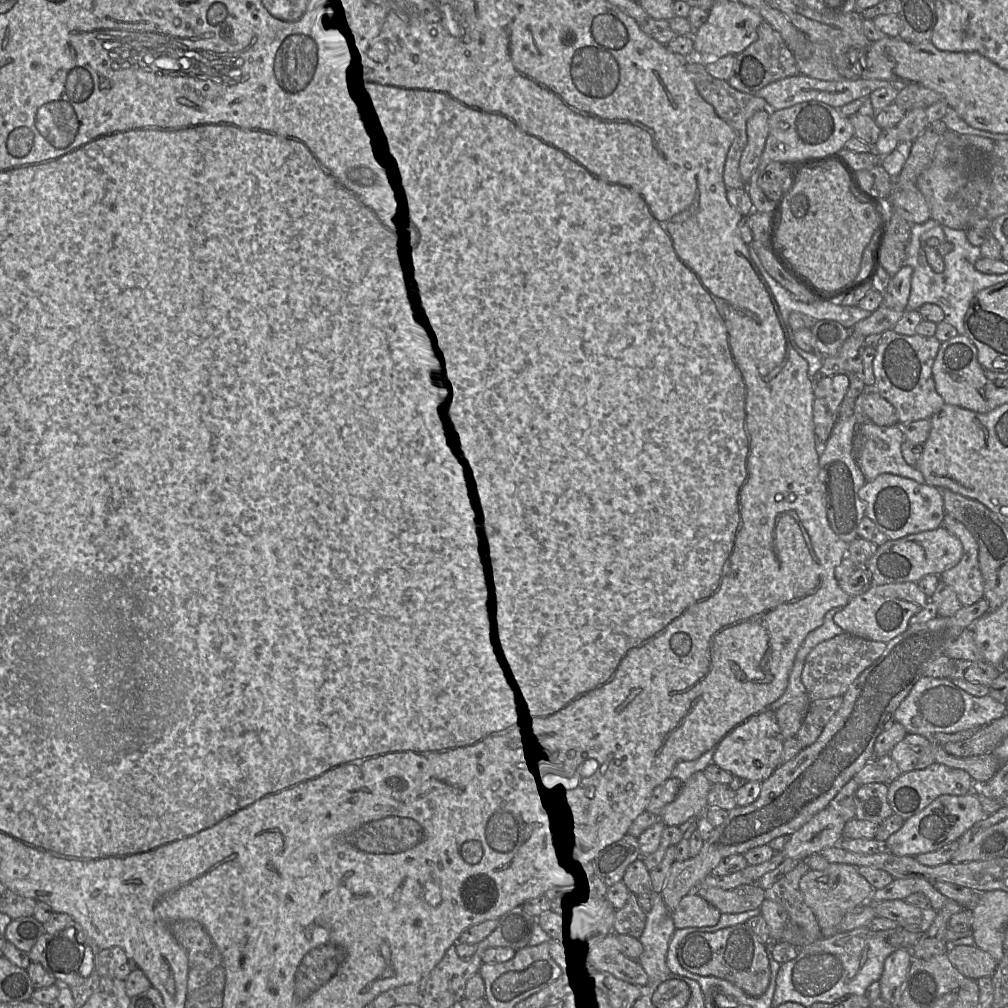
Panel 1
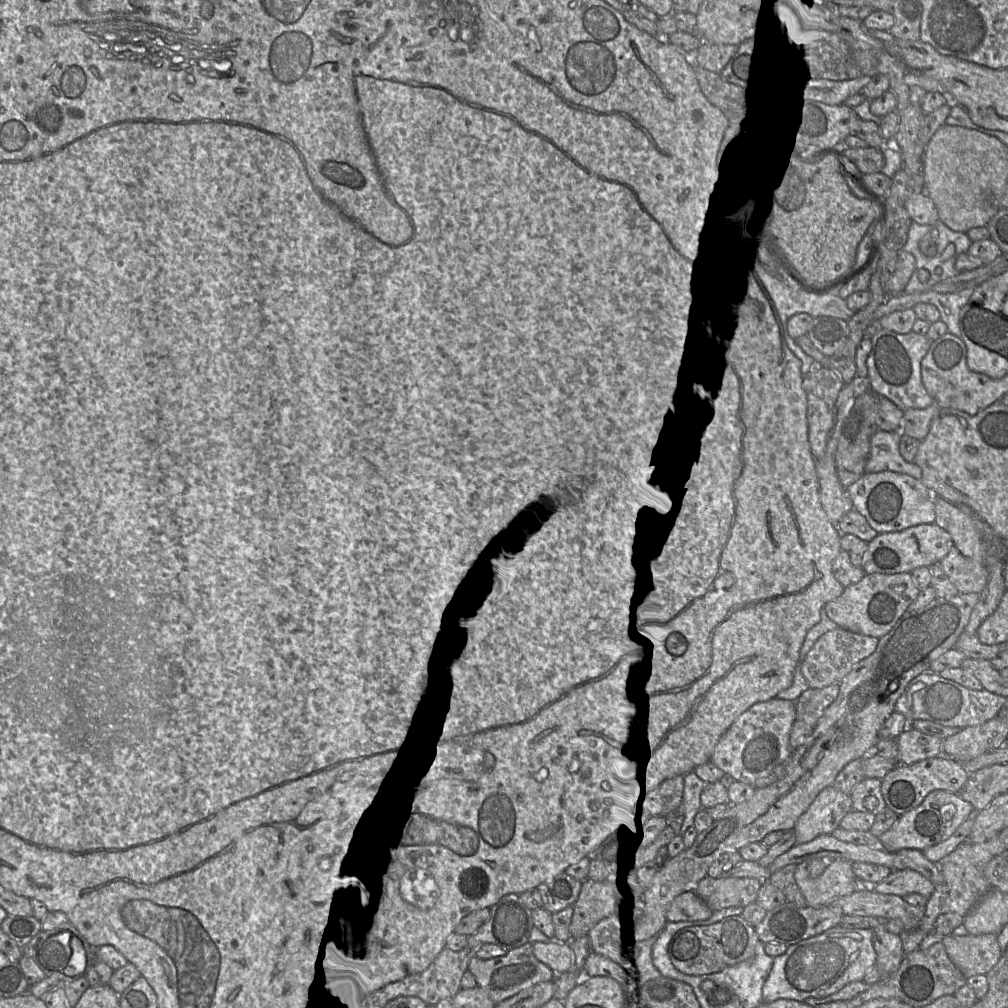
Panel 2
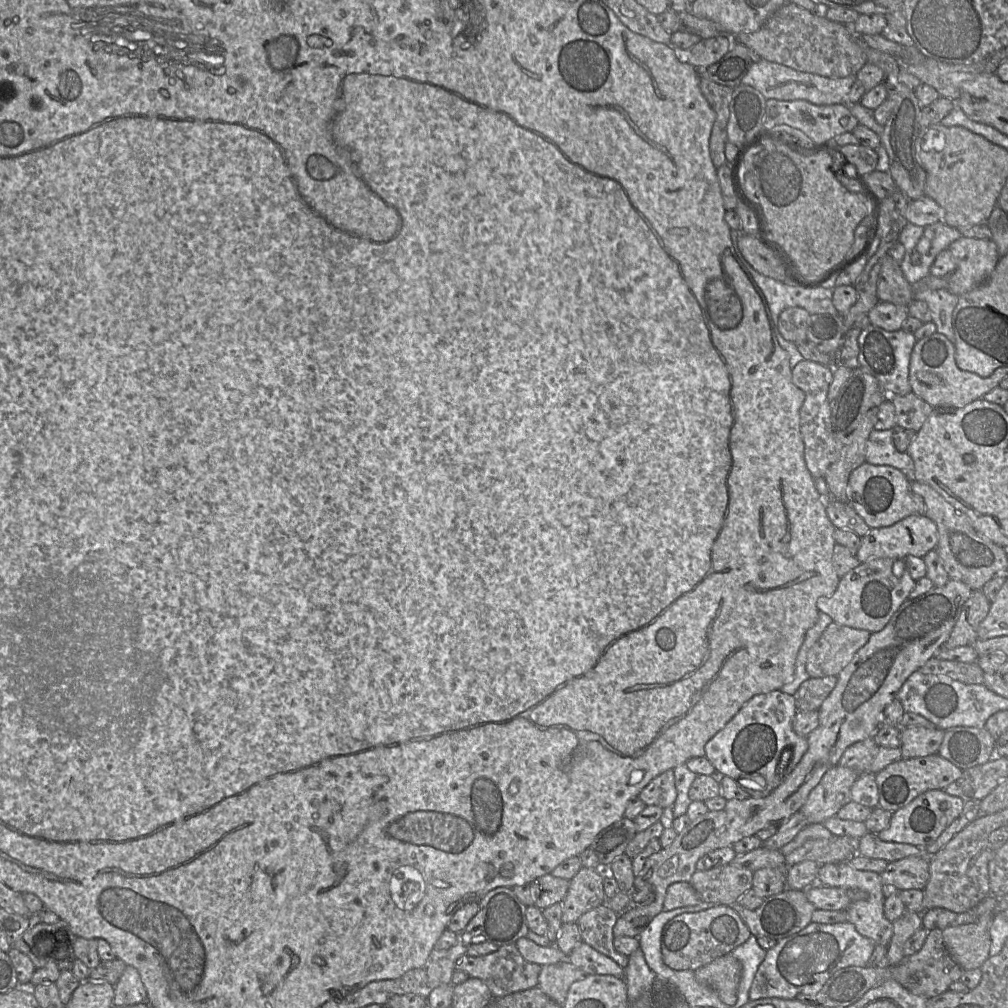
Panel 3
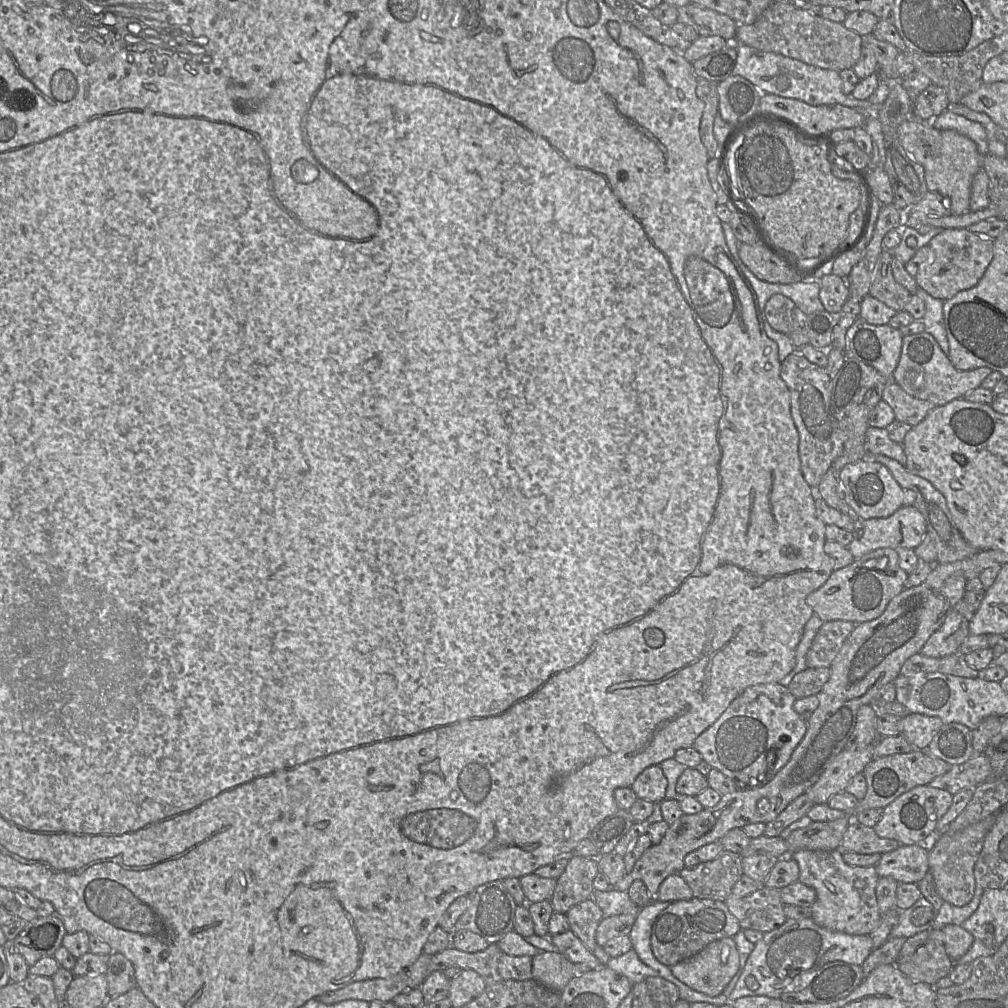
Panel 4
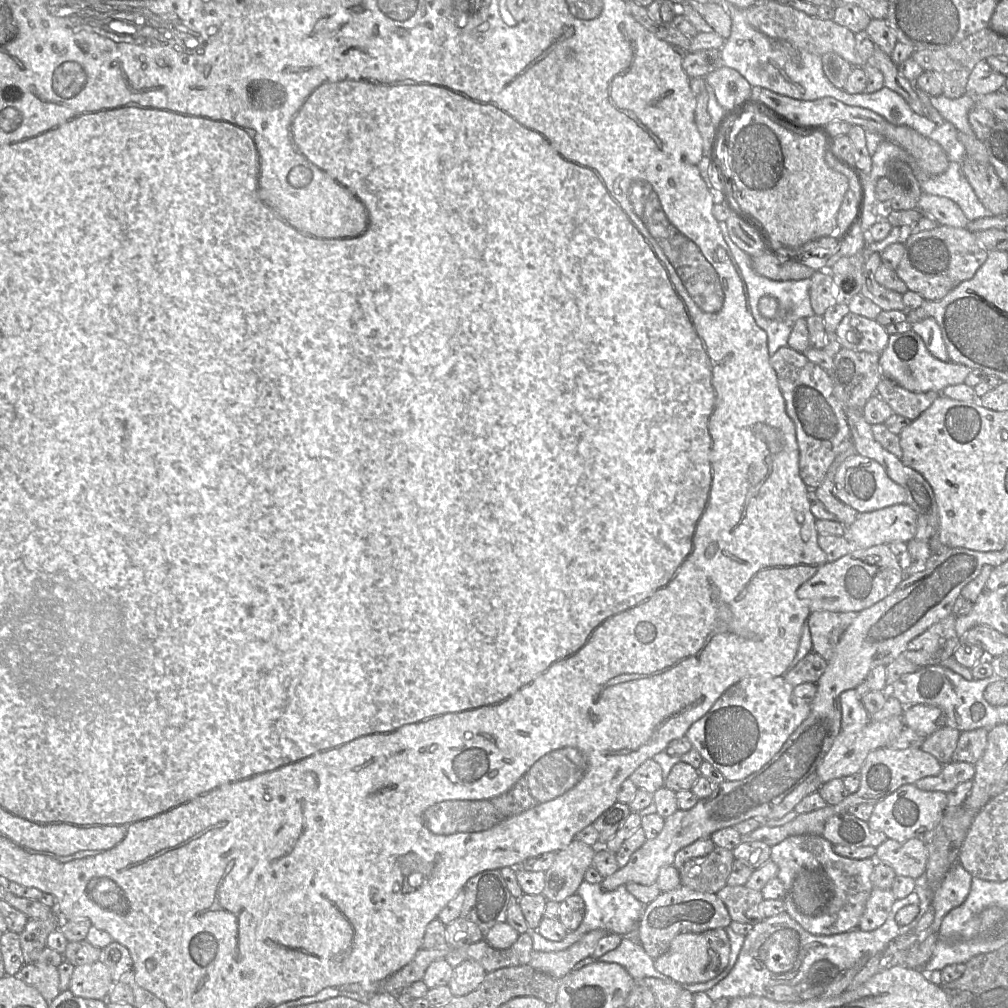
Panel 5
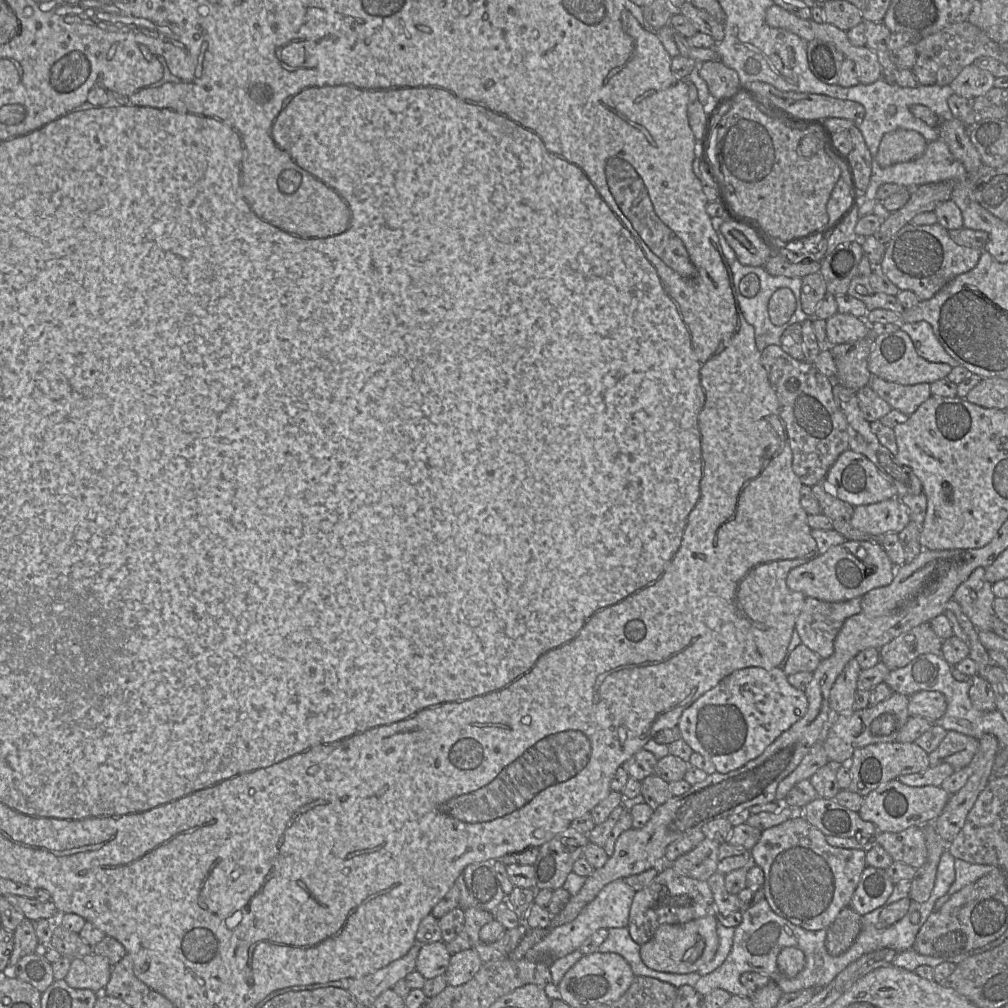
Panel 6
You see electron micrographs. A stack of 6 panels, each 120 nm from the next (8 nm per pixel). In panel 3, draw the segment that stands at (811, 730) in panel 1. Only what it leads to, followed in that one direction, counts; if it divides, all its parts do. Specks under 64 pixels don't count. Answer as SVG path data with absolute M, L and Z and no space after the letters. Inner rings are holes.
M837 676L809 678L794 693L796 709L799 711L818 711L824 700L833 691Z

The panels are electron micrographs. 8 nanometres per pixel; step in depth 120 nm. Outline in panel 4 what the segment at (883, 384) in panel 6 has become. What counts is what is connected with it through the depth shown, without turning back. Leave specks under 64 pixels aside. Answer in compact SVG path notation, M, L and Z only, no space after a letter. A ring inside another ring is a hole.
M890 380L882 393L882 400L889 404L895 414L895 419L916 426L933 410L933 403L915 398L905 392L900 385Z

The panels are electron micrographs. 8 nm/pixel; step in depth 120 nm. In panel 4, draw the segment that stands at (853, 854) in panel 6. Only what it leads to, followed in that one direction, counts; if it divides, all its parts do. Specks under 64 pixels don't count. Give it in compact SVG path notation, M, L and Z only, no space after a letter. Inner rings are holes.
M840 849L833 851L801 850L789 854L799 866L798 881L816 892L811 919L821 927L851 935L870 935L881 923L876 886L879 880L874 866L847 864Z

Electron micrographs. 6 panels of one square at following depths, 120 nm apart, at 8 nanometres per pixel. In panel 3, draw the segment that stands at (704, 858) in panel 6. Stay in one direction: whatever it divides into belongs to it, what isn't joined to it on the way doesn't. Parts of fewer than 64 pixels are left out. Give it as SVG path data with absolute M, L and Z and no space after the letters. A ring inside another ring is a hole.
M731 863L705 871L696 871L690 884L702 902L713 905L734 905L753 887L753 872Z

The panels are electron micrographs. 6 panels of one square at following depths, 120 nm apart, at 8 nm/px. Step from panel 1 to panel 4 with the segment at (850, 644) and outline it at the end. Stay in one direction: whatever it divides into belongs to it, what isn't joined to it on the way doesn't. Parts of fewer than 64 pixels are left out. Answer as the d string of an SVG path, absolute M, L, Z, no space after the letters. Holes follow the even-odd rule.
M844 620L824 622L807 653L807 667L830 668L855 625L853 622Z

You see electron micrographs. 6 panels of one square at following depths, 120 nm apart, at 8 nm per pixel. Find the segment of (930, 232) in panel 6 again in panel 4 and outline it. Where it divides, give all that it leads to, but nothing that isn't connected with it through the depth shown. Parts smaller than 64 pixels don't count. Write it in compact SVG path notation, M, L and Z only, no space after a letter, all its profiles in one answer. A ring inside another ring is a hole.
M953 228L944 229L927 246L932 251L927 261L919 266L914 279L932 297L945 301L980 281L993 259L994 239L975 234L967 228Z

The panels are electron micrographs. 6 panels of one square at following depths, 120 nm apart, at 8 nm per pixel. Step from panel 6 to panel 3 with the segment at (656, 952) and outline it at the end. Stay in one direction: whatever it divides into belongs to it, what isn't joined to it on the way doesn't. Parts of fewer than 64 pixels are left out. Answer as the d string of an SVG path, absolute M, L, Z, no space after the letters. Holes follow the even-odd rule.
M732 953L716 958L711 963L694 971L696 980L713 991L721 1001L733 1005L742 974L741 963Z

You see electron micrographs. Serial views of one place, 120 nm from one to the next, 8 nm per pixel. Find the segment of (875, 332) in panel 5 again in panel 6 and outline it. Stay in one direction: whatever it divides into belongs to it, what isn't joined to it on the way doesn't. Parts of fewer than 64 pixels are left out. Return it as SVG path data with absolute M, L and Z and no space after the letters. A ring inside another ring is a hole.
M836 313L826 320L826 344L856 342L871 333L871 325L851 314Z

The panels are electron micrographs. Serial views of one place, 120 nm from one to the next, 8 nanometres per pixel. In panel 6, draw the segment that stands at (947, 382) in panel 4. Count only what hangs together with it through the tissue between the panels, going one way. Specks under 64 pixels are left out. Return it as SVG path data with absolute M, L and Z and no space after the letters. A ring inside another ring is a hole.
M902 331L884 333L874 338L871 346L868 369L872 376L901 385L931 384L937 380L947 378L952 367L946 363L934 363L920 357L910 336Z

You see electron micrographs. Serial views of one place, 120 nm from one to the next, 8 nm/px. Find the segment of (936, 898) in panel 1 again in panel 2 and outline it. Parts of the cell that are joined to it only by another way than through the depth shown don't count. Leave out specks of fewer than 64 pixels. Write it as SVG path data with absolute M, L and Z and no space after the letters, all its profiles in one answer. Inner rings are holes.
M905 867L892 870L891 873L873 890L881 894L893 894L904 897L910 893L918 893L929 898L935 889L934 884L919 872Z

